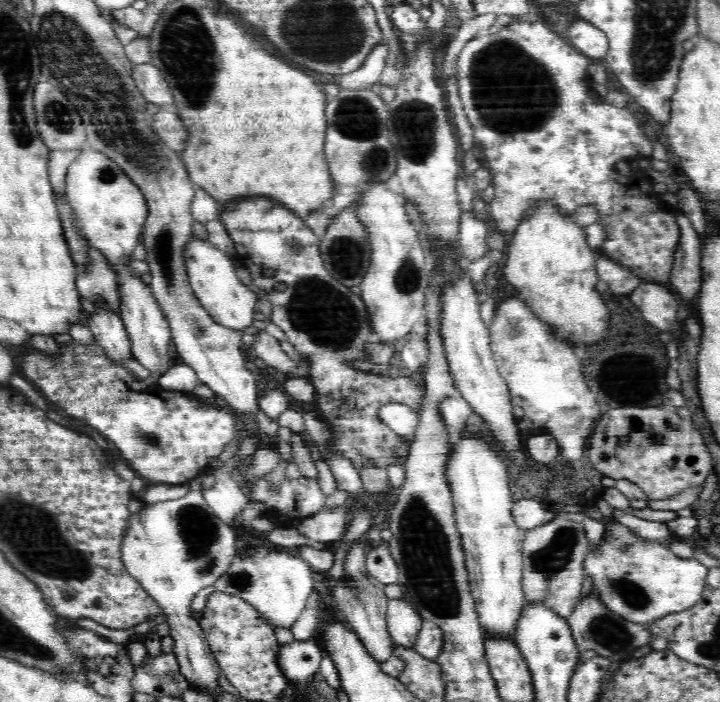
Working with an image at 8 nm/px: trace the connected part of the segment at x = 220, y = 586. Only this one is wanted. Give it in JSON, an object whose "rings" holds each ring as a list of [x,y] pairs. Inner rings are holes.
{"rings":[[[240,521],[239,545],[228,570],[213,584],[216,591],[237,596],[254,608],[273,628],[291,629],[304,612],[307,598],[315,588],[310,564],[299,556],[282,553],[267,539],[266,534],[253,531],[248,522]]]}

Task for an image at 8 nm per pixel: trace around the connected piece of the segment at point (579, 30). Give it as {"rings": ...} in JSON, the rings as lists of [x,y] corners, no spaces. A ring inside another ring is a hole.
{"rings":[[[582,18],[566,26],[566,38],[574,48],[590,58],[603,58],[609,52],[606,33]]]}

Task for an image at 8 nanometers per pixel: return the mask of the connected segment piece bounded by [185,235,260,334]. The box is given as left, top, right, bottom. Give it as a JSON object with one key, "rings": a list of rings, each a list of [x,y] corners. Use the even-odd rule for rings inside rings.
{"rings":[[[194,235],[190,238],[188,248],[185,249],[185,259],[186,274],[191,289],[212,320],[235,332],[246,334],[251,331],[260,295],[237,277],[234,259],[218,250],[208,239],[197,239]]]}

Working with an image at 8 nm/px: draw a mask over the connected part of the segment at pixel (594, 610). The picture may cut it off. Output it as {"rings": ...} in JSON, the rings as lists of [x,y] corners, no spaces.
{"rings":[[[592,589],[568,616],[567,623],[570,625],[572,636],[580,650],[594,650],[598,656],[608,658],[608,662],[618,662],[621,664],[631,661],[631,654],[648,644],[653,639],[651,632],[644,629],[637,622],[630,622],[622,615],[610,611],[598,597],[596,589]]]}

